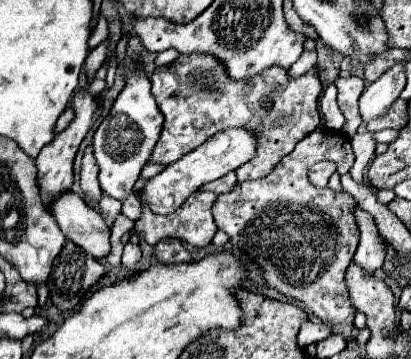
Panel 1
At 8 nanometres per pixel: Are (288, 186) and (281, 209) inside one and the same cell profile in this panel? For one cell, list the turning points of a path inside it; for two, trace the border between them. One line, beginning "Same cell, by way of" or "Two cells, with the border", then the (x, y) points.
Same cell, by way of (282, 198)

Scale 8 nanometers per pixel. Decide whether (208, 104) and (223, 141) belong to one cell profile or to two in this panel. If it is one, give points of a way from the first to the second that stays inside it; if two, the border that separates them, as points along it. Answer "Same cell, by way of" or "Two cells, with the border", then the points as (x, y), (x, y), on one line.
Two cells, with the border (197, 149), (197, 147), (200, 147), (207, 139), (213, 137), (215, 133), (225, 130), (226, 128), (244, 127), (246, 128), (246, 130), (249, 130)

